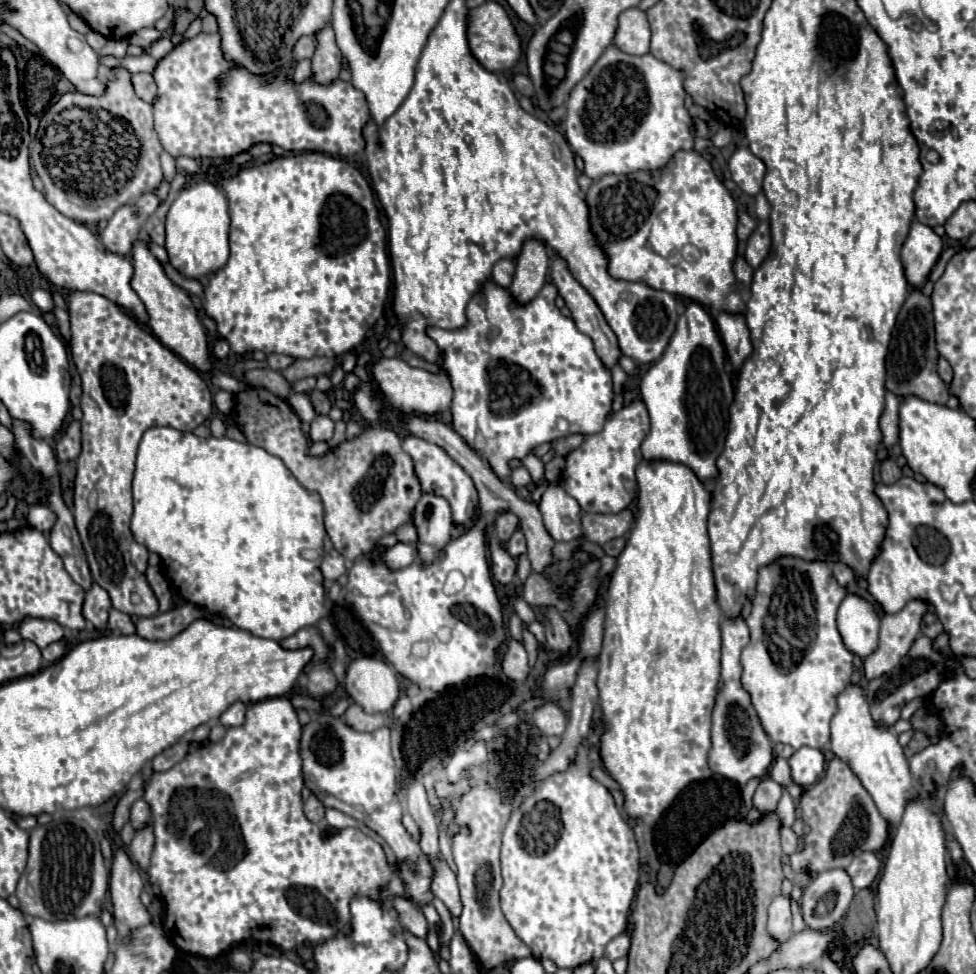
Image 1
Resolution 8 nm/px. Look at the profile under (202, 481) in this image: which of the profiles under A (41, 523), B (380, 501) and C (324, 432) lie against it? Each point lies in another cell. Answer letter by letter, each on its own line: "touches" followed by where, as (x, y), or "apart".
A: apart
B: touches (294, 478)
C: apart

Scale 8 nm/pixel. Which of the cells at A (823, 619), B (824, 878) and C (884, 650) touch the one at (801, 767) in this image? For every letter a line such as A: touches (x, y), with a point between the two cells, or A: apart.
A: touches (810, 746)
B: apart
C: apart

